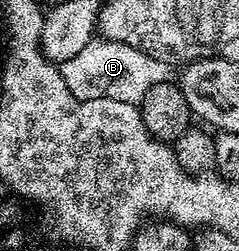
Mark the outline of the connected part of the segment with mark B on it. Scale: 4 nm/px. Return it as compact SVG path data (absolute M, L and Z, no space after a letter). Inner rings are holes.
M93 38L71 55L58 67L66 86L79 100L108 96L120 102L139 105L150 86L167 82L172 76L165 59L146 55L144 51L117 40Z

